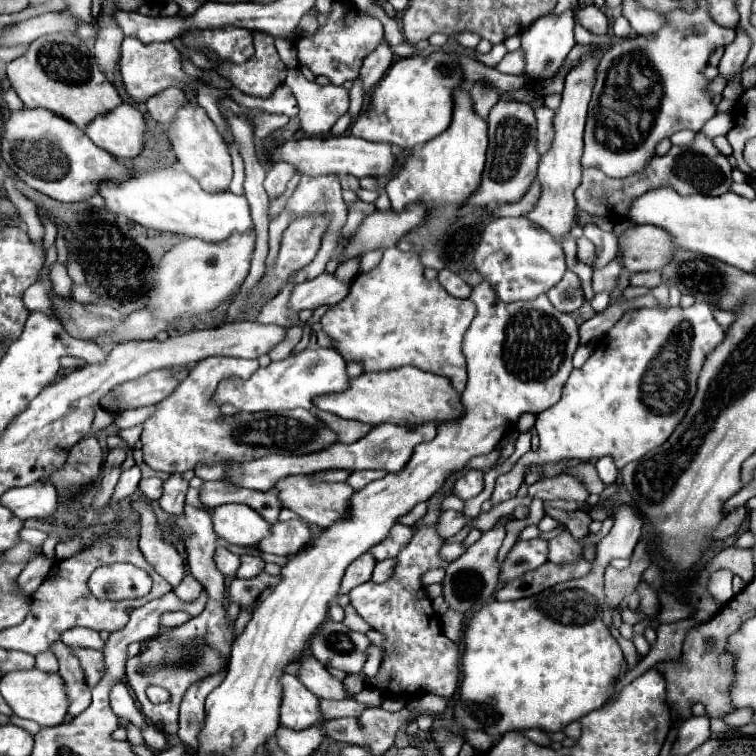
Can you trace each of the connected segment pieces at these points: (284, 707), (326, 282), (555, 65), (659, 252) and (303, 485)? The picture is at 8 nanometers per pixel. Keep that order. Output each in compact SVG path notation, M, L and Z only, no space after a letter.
M281 675L281 723L291 729L307 729L321 723L319 699L295 677Z
M321 273L317 279L295 285L289 297L289 309L299 313L303 309L315 309L319 305L333 305L345 299L349 293L349 283L341 283L335 275Z
M565 11L561 15L549 15L549 17L541 17L535 23L531 23L527 27L527 31L523 31L521 37L521 49L525 53L525 75L529 79L541 81L541 79L551 79L559 67L563 65L567 53L575 47L575 39L573 39L573 15L571 11Z
M637 225L627 229L619 237L619 249L623 251L623 265L629 273L637 271L657 271L669 263L673 251L679 249L673 245L673 235L661 227Z
M293 475L281 479L277 485L277 495L283 501L283 507L293 509L301 519L317 525L319 529L331 527L341 519L349 519L349 499L355 493L347 483L313 483L309 475Z

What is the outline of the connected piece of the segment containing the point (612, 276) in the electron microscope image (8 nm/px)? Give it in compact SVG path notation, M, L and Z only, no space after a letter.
M613 259L613 263L607 263L605 269L601 271L593 271L593 291L613 291L617 285L617 277L621 273L621 265L617 265L617 259Z

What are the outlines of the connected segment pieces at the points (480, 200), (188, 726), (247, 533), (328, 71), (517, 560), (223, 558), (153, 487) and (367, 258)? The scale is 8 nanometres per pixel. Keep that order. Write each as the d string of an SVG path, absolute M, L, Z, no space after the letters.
M499 99L499 103L489 113L487 123L489 123L487 165L479 187L465 201L465 205L473 205L473 207L515 203L529 191L533 179L537 177L539 153L535 149L537 125L535 125L533 109L527 103L513 103Z
M225 669L217 671L217 675L211 675L209 679L201 679L201 683L193 683L189 691L183 697L181 703L181 715L179 715L179 739L189 747L197 747L197 733L203 729L205 723L205 709L203 703L207 695L225 679Z
M229 503L213 511L213 527L215 533L231 545L257 547L263 537L269 537L273 525L261 519L251 507Z
M335 1L331 15L317 15L319 31L301 37L297 41L299 63L307 65L313 75L325 75L333 85L345 85L347 81L355 81L359 77L359 69L363 59L381 43L383 25L377 19L361 17L355 9L349 9L345 3Z
M537 537L531 541L517 541L507 553L505 561L501 563L499 579L503 583L509 583L527 571L541 567L545 561L547 561L547 541L545 539Z
M219 545L215 551L215 563L223 575L235 575L235 571L239 569L239 555L235 555L227 547Z
M159 477L141 479L139 489L143 491L143 495L145 495L149 501L155 501L155 499L159 499L159 497L161 497L161 491L163 491L163 481L161 481Z
M377 249L377 251L371 251L371 253L365 253L365 255L361 257L359 271L361 271L361 273L367 273L367 271L371 271L373 267L377 267L379 261L381 261L381 255L383 255L383 249Z

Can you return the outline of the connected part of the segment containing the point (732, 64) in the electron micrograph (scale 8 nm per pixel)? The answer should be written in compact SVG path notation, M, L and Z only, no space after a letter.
M737 29L735 41L725 47L725 55L723 55L721 63L719 63L719 73L721 73L723 77L727 77L727 79L733 79L735 73L743 67L749 49L751 49L751 39L749 39L749 35L747 35L745 31Z

